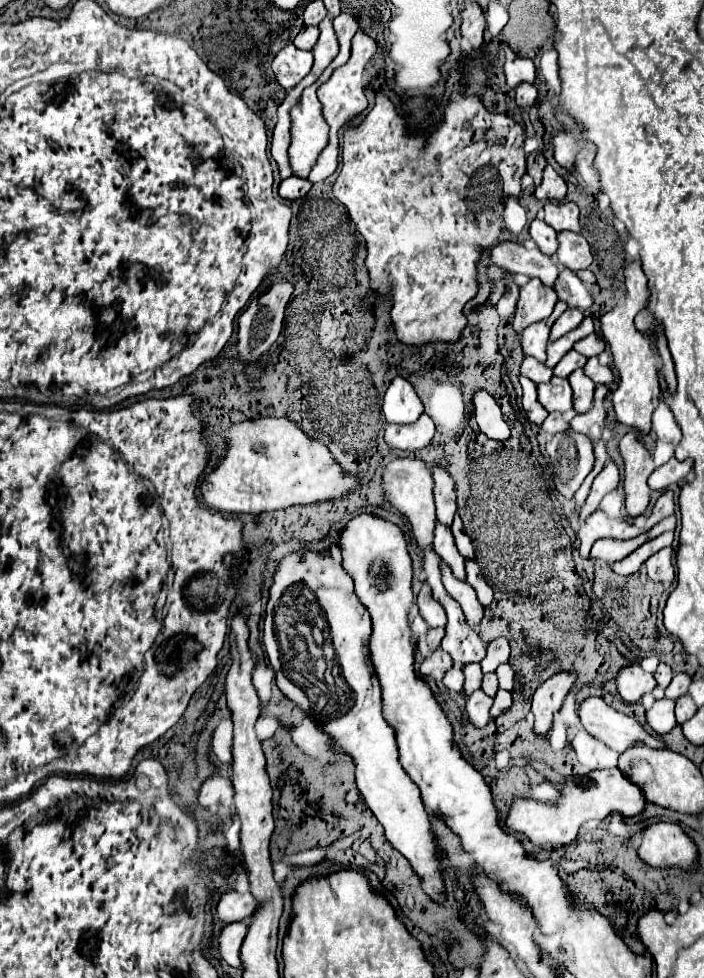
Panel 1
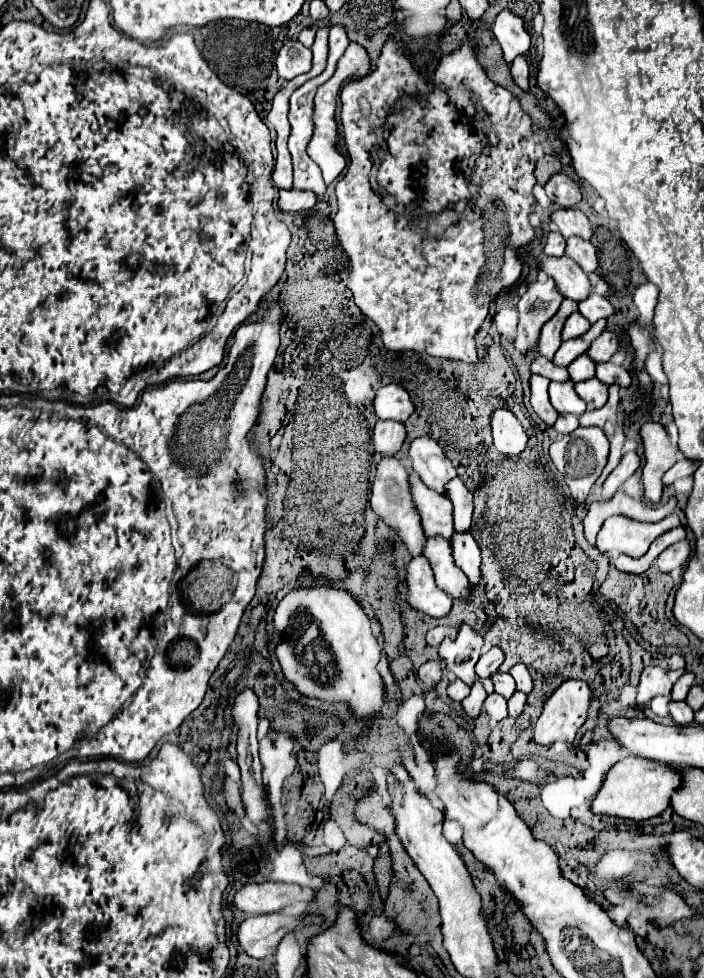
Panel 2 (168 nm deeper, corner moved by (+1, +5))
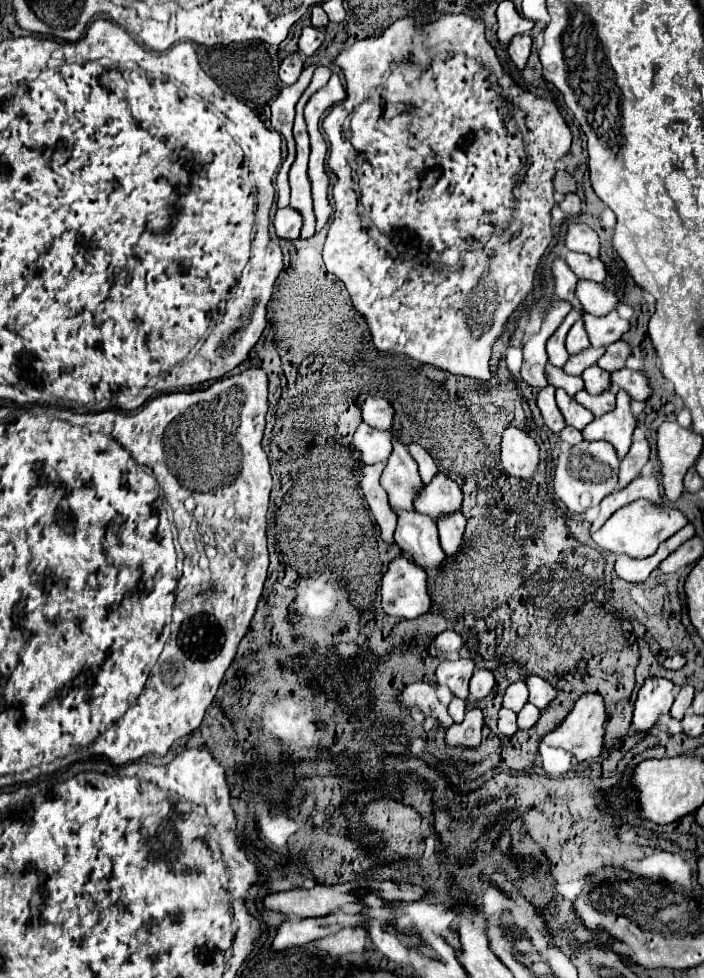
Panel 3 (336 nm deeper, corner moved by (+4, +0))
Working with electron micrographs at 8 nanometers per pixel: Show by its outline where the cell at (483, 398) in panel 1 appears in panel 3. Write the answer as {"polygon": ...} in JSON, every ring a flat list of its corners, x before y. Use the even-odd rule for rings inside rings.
{"polygon":[[507,428,501,442,501,464,509,474,531,484,539,464,537,442,519,428]]}

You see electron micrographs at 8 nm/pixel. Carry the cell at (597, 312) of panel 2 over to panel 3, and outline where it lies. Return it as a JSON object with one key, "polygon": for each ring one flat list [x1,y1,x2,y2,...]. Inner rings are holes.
{"polygon":[[611,312,607,316,593,316,593,314,585,314,583,316,583,322,585,322,585,328,587,328,587,334,589,334,589,340,591,340,591,346,609,346,617,340,621,340,621,336,625,332,629,332,629,322,619,318,617,312]]}

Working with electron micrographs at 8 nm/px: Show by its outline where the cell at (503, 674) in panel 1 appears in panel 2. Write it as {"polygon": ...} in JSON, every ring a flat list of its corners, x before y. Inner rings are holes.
{"polygon":[[522,663,514,665,514,667,510,669,510,675,514,677,518,691,522,691,522,693,530,693,530,691,532,691,532,677,530,677,526,665,522,665]]}

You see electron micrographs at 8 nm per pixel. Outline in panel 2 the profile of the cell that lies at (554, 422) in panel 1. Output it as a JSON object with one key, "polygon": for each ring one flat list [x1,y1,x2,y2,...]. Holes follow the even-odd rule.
{"polygon":[[560,415,554,423,554,429,560,433,560,435,566,435,566,433,572,433,574,429,578,427,578,417,576,415]]}

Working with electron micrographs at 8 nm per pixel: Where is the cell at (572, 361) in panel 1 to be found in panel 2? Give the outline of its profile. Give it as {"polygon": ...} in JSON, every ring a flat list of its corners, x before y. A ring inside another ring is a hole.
{"polygon":[[584,355,584,357,576,357,576,361,572,361,572,365,568,365,566,369,568,369,570,379,576,383,576,381,584,381,584,379,594,377,596,375,594,365,596,363,588,355]]}

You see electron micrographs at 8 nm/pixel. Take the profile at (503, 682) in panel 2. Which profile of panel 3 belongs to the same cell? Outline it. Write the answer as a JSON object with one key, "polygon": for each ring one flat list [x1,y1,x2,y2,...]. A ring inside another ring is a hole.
{"polygon":[[515,682,511,684,507,690,505,690,505,696,503,696,503,708,507,710,513,710,513,712,519,712,529,700,529,688,525,682]]}

